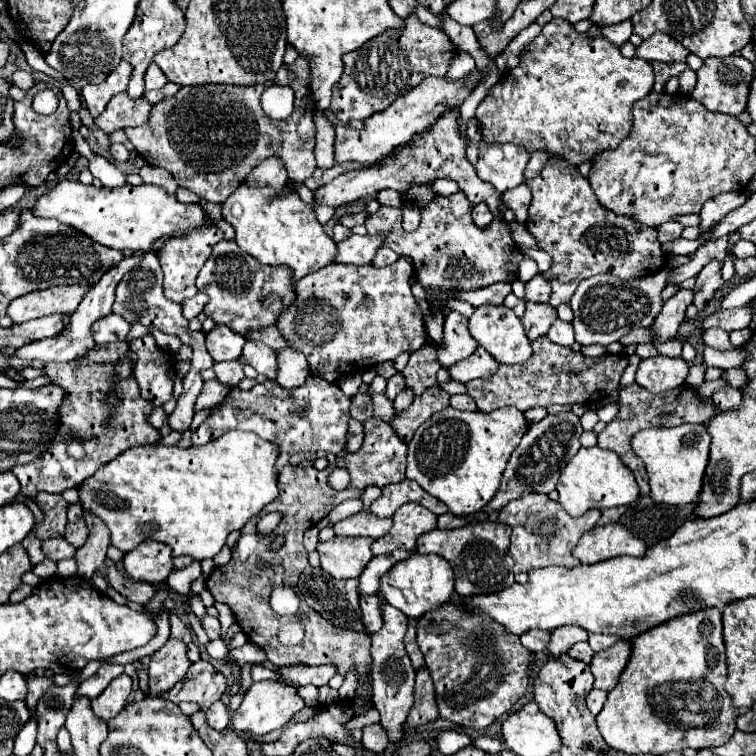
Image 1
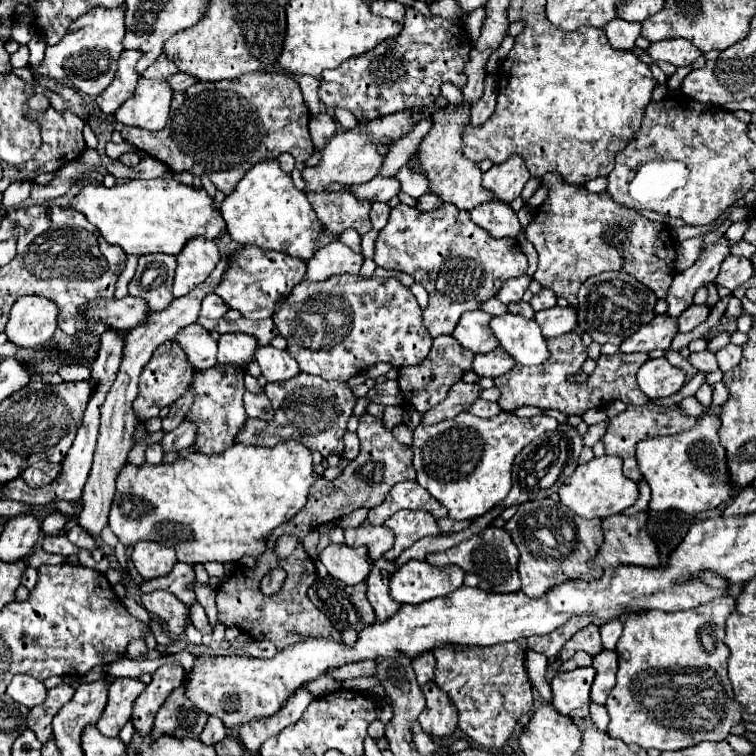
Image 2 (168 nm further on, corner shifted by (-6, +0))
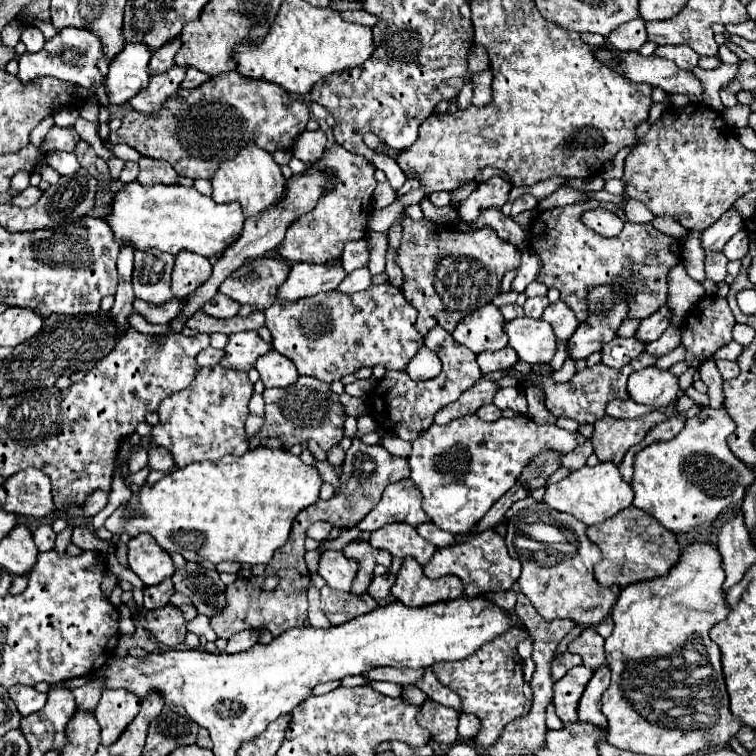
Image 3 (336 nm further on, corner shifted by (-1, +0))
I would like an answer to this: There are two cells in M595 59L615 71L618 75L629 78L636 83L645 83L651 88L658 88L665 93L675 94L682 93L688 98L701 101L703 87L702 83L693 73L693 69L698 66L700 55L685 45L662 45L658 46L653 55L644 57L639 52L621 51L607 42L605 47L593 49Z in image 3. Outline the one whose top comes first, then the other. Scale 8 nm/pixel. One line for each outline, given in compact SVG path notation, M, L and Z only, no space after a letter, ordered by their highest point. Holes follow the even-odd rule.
M608 42L605 47L593 49L593 54L595 59L602 63L602 65L609 67L609 69L612 69L612 71L615 71L618 75L629 78L630 81L645 83L650 85L651 88L661 89L665 91L665 93L669 93L669 95L682 93L692 100L702 100L703 87L699 79L697 79L693 72L682 71L677 65L674 65L672 61L669 61L669 59L664 59L655 54L650 55L650 57L644 57L639 52L621 51Z
M662 45L658 46L655 55L669 59L674 65L677 65L682 71L693 72L693 69L698 66L700 55L685 45Z

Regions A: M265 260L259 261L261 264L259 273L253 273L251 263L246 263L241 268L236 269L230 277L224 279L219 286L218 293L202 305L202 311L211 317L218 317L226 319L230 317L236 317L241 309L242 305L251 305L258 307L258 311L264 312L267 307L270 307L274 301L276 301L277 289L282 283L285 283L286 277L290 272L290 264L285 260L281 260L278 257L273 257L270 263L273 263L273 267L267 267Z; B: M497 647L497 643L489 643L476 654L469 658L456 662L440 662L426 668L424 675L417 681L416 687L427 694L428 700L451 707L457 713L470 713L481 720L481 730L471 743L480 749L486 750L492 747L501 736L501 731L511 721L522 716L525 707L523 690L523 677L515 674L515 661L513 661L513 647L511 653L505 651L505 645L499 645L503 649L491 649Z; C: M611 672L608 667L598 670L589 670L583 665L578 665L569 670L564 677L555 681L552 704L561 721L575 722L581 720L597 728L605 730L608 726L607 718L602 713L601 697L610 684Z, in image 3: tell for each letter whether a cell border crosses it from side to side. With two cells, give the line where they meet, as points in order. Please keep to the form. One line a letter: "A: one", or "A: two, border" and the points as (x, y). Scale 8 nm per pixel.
A: two, border (218, 292), (232, 298), (241, 305)
B: two, border (431, 667), (433, 675), (460, 698), (462, 712)
C: two, border (594, 672), (578, 700), (576, 709), (578, 719)

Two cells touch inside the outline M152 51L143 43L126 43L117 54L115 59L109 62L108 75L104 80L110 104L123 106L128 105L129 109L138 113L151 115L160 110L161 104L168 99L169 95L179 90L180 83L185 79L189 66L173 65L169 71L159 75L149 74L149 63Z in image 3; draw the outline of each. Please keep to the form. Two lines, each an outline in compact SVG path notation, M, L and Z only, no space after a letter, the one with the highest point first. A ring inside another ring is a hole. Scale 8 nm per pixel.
M126 43L115 59L109 62L104 80L110 104L123 106L149 84L149 63L152 51L143 43Z
M175 64L169 71L151 76L147 87L130 99L129 109L146 115L156 114L169 95L179 90L188 69L190 69L189 66Z

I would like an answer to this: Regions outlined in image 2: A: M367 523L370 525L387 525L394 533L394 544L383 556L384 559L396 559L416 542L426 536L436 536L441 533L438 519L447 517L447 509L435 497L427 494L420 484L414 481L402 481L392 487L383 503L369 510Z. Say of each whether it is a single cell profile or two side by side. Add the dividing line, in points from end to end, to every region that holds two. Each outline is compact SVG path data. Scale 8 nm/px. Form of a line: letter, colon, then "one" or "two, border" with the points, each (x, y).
A: two, border (438, 518), (425, 510), (401, 509), (395, 512), (384, 524)

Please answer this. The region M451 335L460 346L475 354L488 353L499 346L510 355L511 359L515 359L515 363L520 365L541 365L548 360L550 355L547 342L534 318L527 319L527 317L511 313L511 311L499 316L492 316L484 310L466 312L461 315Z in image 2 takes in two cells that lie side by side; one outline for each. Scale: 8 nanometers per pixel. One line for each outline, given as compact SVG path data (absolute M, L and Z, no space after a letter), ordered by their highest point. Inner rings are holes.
M484 310L466 312L461 315L451 335L460 346L472 353L482 354L494 351L499 343L488 325L492 317Z
M507 311L493 316L488 325L499 347L506 351L511 359L515 359L515 363L536 366L548 360L550 353L547 342L534 318L527 319Z

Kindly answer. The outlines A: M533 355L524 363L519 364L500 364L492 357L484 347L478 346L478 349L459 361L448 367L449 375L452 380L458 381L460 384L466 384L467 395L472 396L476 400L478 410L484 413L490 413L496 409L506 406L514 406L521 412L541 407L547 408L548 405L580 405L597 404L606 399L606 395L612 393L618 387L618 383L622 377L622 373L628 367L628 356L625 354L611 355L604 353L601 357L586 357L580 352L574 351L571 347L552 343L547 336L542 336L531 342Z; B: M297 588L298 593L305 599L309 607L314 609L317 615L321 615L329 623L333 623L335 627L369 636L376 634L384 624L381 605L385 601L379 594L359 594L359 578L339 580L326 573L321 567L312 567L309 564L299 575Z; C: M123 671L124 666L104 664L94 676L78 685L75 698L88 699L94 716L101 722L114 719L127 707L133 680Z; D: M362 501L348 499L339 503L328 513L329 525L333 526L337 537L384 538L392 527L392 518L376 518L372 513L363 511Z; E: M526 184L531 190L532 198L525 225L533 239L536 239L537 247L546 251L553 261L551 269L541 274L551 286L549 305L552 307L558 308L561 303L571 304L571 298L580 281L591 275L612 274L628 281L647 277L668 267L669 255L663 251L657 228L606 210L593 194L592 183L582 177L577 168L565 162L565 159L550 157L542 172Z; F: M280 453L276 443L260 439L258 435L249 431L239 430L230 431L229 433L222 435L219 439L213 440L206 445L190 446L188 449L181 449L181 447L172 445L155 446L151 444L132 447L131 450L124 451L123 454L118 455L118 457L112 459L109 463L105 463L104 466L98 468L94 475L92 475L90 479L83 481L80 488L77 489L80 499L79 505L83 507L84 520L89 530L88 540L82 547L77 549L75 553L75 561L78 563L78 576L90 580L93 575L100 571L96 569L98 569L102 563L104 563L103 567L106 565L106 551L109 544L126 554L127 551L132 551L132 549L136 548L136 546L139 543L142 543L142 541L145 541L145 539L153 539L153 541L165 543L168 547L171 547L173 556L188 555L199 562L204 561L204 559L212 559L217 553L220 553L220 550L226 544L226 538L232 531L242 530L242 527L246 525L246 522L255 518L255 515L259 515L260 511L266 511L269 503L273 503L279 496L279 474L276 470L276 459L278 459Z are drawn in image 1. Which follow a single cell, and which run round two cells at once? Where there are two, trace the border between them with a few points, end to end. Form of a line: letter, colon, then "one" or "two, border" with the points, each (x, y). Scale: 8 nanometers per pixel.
A: two, border (500, 364), (497, 370), (487, 378), (478, 377), (465, 383)
B: two, border (359, 594), (358, 605), (361, 612), (361, 622), (370, 633)
C: two, border (122, 673), (116, 676), (91, 702)
D: two, border (361, 510), (338, 520), (332, 525)
E: one
F: two, border (83, 510), (91, 510), (107, 526), (111, 543)

